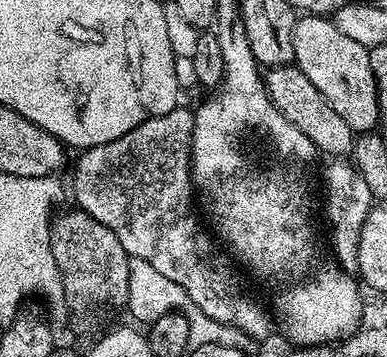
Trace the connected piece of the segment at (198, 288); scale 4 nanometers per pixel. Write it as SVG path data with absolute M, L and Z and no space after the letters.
M177 108L166 112L162 116L138 124L138 128L126 132L126 136L118 136L118 140L114 140L110 144L98 144L83 151L79 155L80 159L76 162L76 171L72 174L72 190L76 193L75 205L79 209L85 210L90 216L94 216L94 220L98 220L98 224L106 224L106 228L110 228L110 232L114 232L114 236L118 236L118 240L122 240L122 248L126 248L126 252L131 257L146 260L146 264L151 264L155 270L162 272L162 276L174 280L174 284L178 284L178 288L182 288L186 292L188 301L193 302L202 312L206 312L206 316L210 316L210 320L218 320L222 324L233 326L236 330L241 330L242 333L247 334L249 339L264 338L271 332L272 326L274 330L273 319L271 322L268 319L267 312L244 291L239 276L232 271L233 263L230 261L229 255L227 253L224 253L225 255L216 254L217 243L214 241L213 235L211 233L208 235L200 227L200 222L196 219L196 210L192 207L192 198L194 202L194 187L192 184L192 129L194 128L194 120L192 115L193 111L191 109Z

